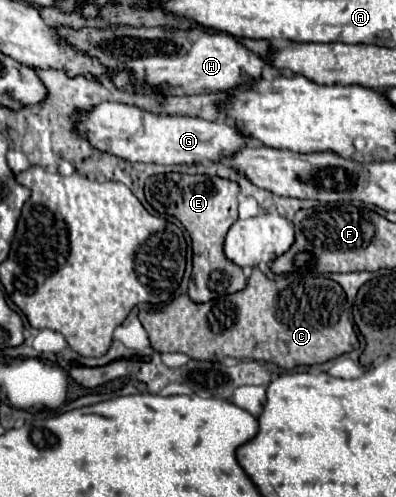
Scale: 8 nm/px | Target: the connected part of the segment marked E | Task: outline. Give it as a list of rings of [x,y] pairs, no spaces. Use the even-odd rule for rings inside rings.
[[[166,173],[154,175],[146,179],[144,193],[150,205],[162,205],[168,215],[180,219],[180,223],[188,229],[192,237],[192,251],[194,251],[194,267],[192,279],[188,285],[188,295],[196,303],[206,303],[220,295],[230,295],[242,291],[246,287],[246,277],[238,265],[226,259],[222,245],[226,231],[238,219],[238,183],[220,177],[208,175],[180,175],[180,173]]]

